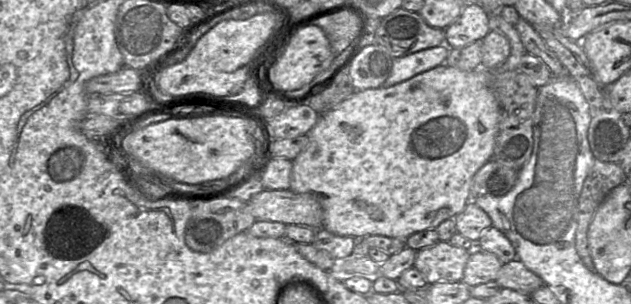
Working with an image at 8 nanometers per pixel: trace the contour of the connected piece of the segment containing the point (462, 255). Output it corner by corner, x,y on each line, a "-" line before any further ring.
438,241
416,253
414,267
421,272
428,285
438,282
459,282
470,251
452,245
449,241

